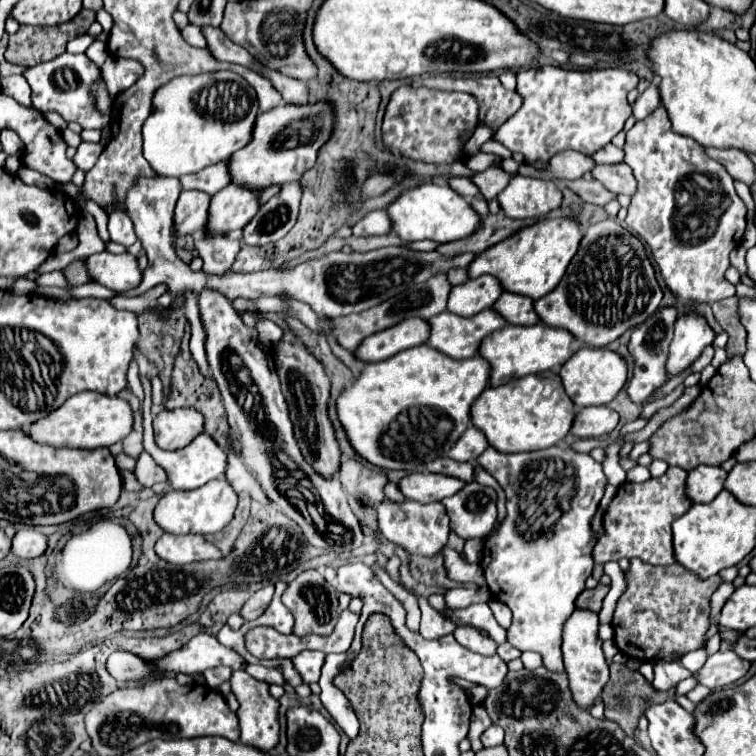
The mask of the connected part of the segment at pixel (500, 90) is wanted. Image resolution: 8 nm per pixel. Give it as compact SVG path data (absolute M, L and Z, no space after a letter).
M493 75L483 77L419 77L413 81L413 85L427 85L435 89L447 89L447 91L463 91L471 93L479 99L481 107L481 123L487 123L491 127L499 127L503 121L507 121L519 107L521 99L517 91L507 91L501 81Z

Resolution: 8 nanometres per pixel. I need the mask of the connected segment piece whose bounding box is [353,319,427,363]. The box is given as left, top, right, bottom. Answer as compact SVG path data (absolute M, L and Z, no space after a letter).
M405 319L403 323L389 327L387 331L379 331L379 335L369 335L353 353L359 361L373 363L385 361L403 349L423 345L425 341L427 323L423 323L423 319Z

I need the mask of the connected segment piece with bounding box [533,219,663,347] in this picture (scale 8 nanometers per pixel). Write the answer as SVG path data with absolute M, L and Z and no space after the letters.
M605 219L585 231L579 251L559 285L547 297L537 299L533 307L545 325L565 329L589 347L605 347L631 329L631 325L637 327L653 315L661 299L663 291L643 243L615 219Z

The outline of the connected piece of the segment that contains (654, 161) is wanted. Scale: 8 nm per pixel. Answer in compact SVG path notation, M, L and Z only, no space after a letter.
M663 103L627 131L623 149L625 163L639 181L625 223L651 247L669 289L681 303L715 303L735 295L735 285L725 281L725 271L729 253L741 245L747 209L727 169L711 159L703 145L671 129Z

